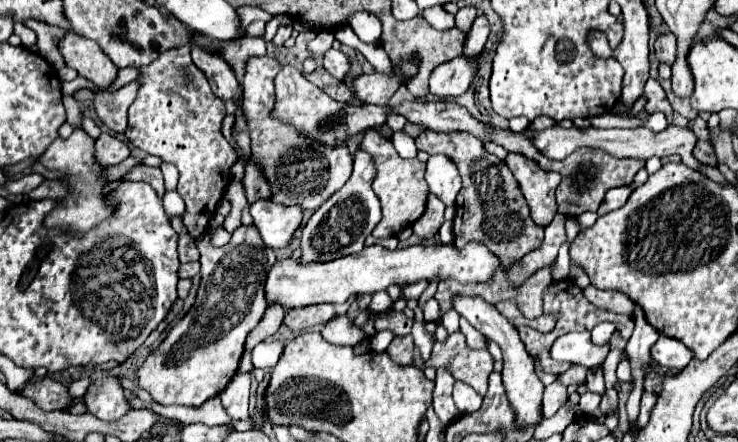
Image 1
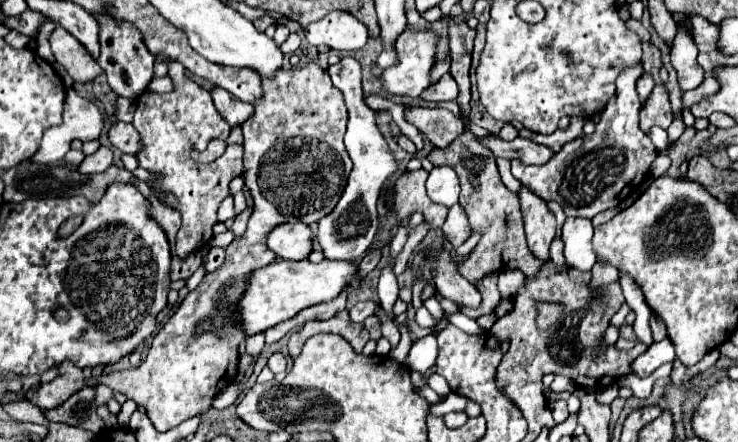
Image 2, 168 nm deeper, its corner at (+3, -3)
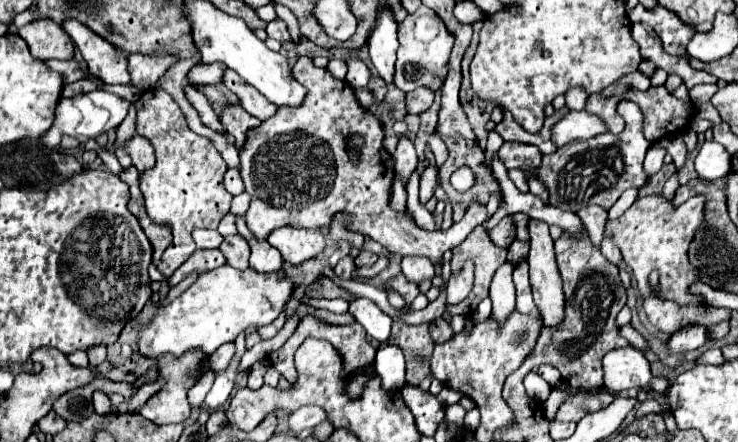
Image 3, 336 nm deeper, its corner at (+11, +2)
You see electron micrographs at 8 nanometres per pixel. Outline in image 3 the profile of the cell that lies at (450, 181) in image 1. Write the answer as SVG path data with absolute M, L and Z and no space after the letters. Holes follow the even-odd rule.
M434 165L426 167L424 173L422 173L422 177L420 177L420 201L426 203L434 195L434 191L436 191L438 185L440 185L438 167L434 167Z

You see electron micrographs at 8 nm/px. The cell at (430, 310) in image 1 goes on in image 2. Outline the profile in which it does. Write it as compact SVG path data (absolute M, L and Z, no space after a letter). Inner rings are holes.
M424 336L420 340L416 340L412 344L412 350L408 354L408 368L416 370L420 374L428 374L430 368L436 362L436 352L438 352L438 344L434 336Z

